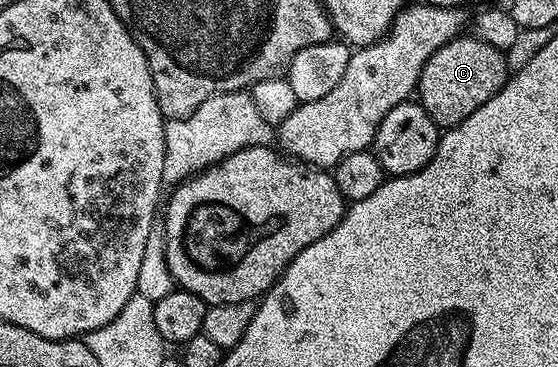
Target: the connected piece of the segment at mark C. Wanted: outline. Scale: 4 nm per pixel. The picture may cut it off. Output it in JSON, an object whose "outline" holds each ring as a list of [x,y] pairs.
{"outline":[[[461,35],[438,47],[438,51],[430,55],[426,67],[422,67],[418,103],[441,130],[447,131],[474,115],[486,99],[498,95],[509,76],[508,59],[502,50],[473,35]]]}

